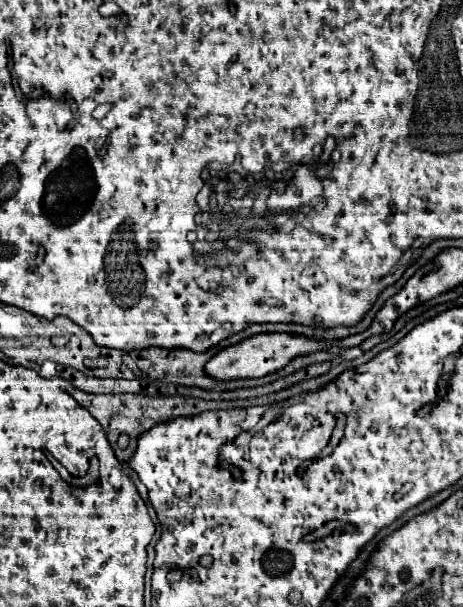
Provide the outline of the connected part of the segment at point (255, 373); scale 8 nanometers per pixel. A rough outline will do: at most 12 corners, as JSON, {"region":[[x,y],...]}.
{"region":[[286,333],[256,335],[214,355],[212,379],[258,379],[322,351]]}

